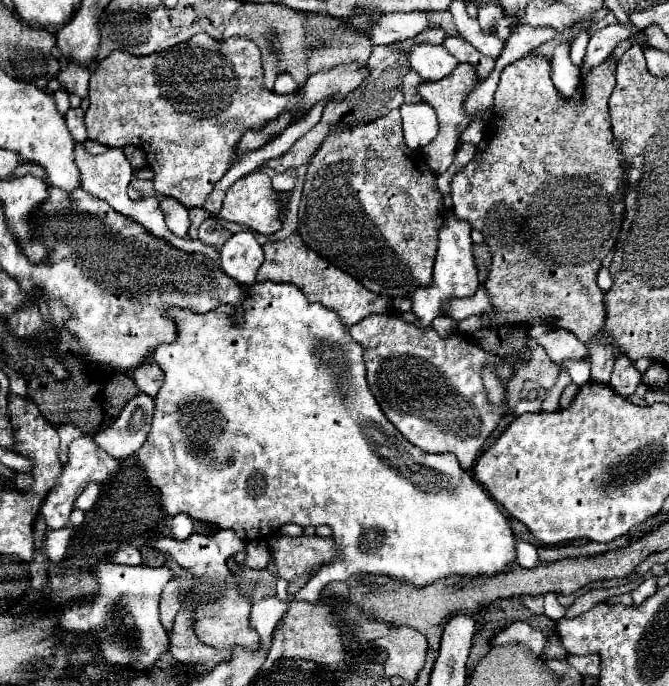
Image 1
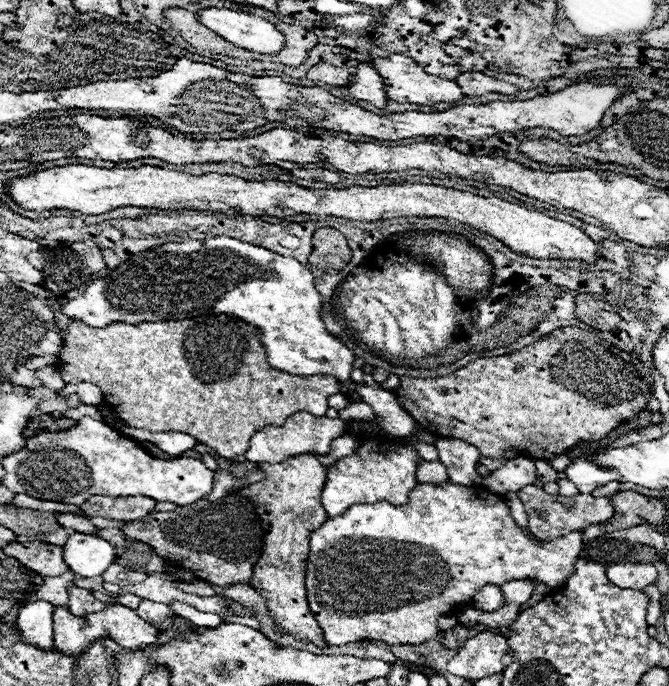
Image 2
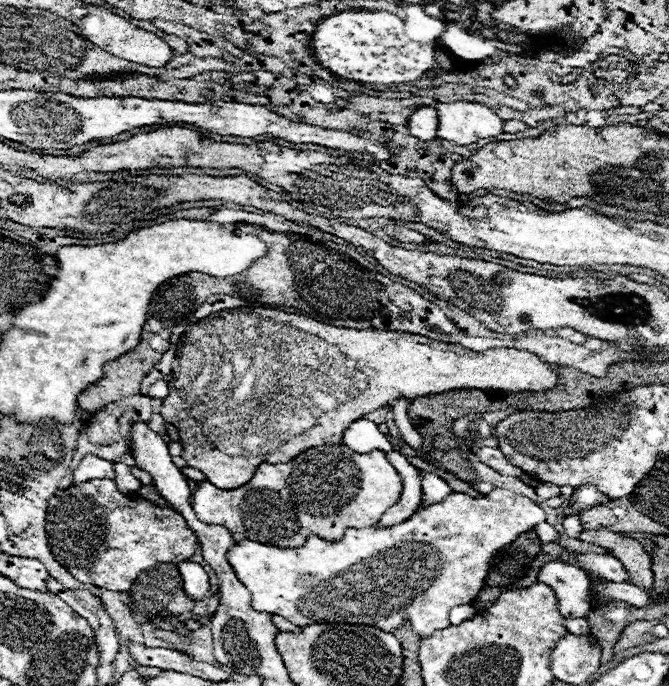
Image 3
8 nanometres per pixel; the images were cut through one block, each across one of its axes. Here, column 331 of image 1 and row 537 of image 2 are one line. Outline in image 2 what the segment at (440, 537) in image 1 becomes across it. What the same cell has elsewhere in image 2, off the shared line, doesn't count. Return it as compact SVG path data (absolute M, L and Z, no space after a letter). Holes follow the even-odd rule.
M446 482L444 486L430 486L430 484L418 484L412 494L408 504L404 506L390 506L388 502L376 502L376 504L354 504L350 506L344 514L336 518L328 518L318 530L310 532L310 554L306 562L306 592L308 592L308 606L320 624L324 638L332 646L342 646L348 642L360 642L362 638L374 640L386 646L420 646L430 642L432 638L438 636L438 626L436 620L442 612L456 612L458 604L468 604L472 596L484 586L484 584L506 584L508 580L520 580L520 578L536 578L538 582L544 582L548 588L556 588L568 580L568 576L574 570L574 562L578 560L582 552L582 532L570 532L568 536L562 536L558 540L542 542L542 546L534 544L514 522L510 508L502 498L488 490L480 490L478 486L460 486L460 484L450 484Z

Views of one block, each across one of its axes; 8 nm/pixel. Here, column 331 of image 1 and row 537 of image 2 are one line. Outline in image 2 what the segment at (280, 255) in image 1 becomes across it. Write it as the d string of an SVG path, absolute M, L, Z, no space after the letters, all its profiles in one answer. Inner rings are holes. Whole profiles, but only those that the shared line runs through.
M314 454L288 458L278 466L266 466L264 462L256 466L266 474L266 478L242 488L238 494L254 504L262 528L266 528L266 532L270 530L270 534L264 538L264 556L260 556L256 562L250 586L264 598L278 634L290 634L296 640L326 648L328 642L324 642L324 634L308 608L304 588L310 538L310 530L306 526L320 526L328 518L320 502L320 494L326 482L326 468Z

